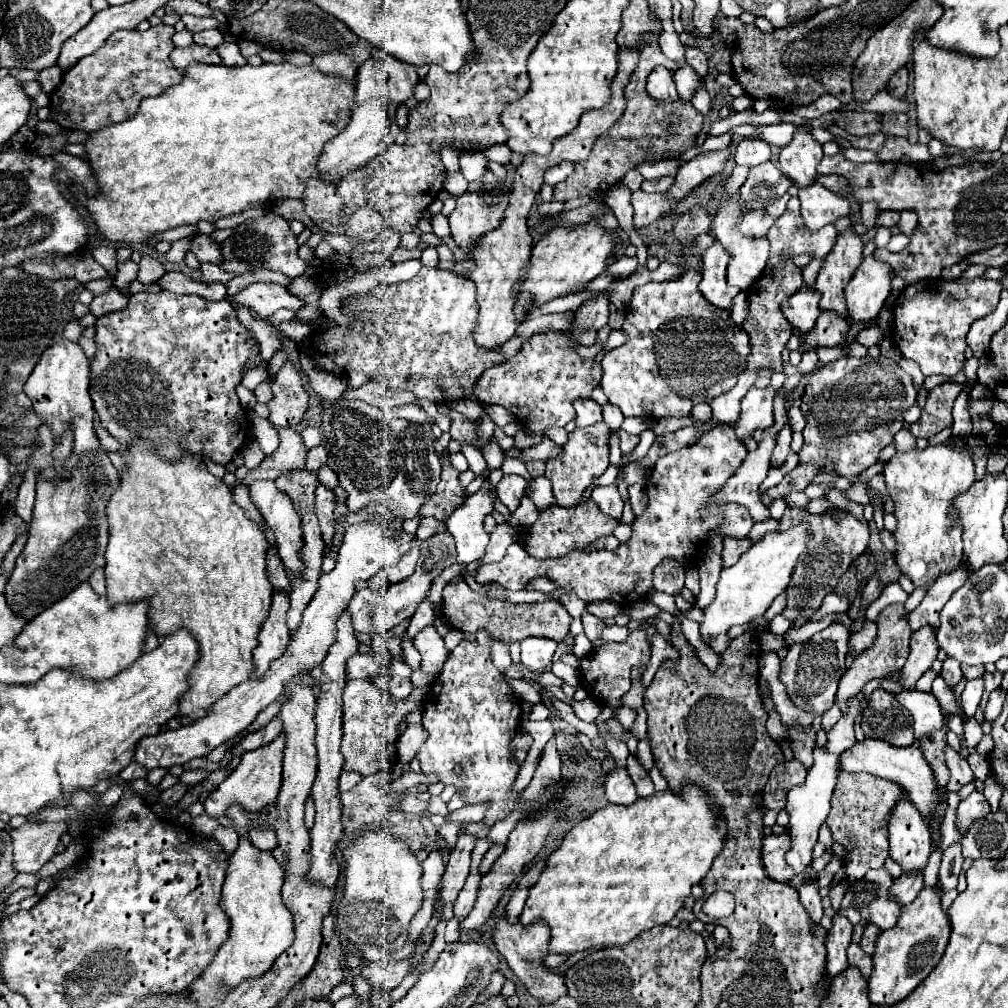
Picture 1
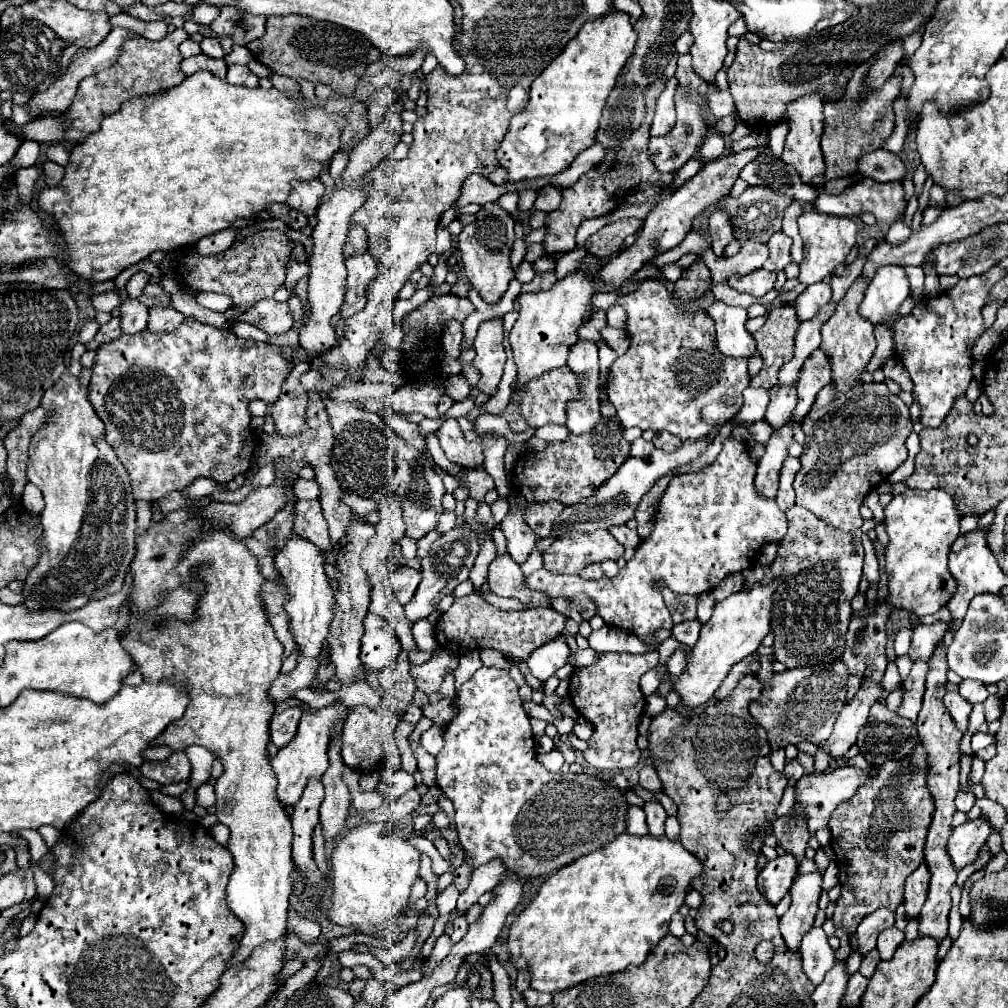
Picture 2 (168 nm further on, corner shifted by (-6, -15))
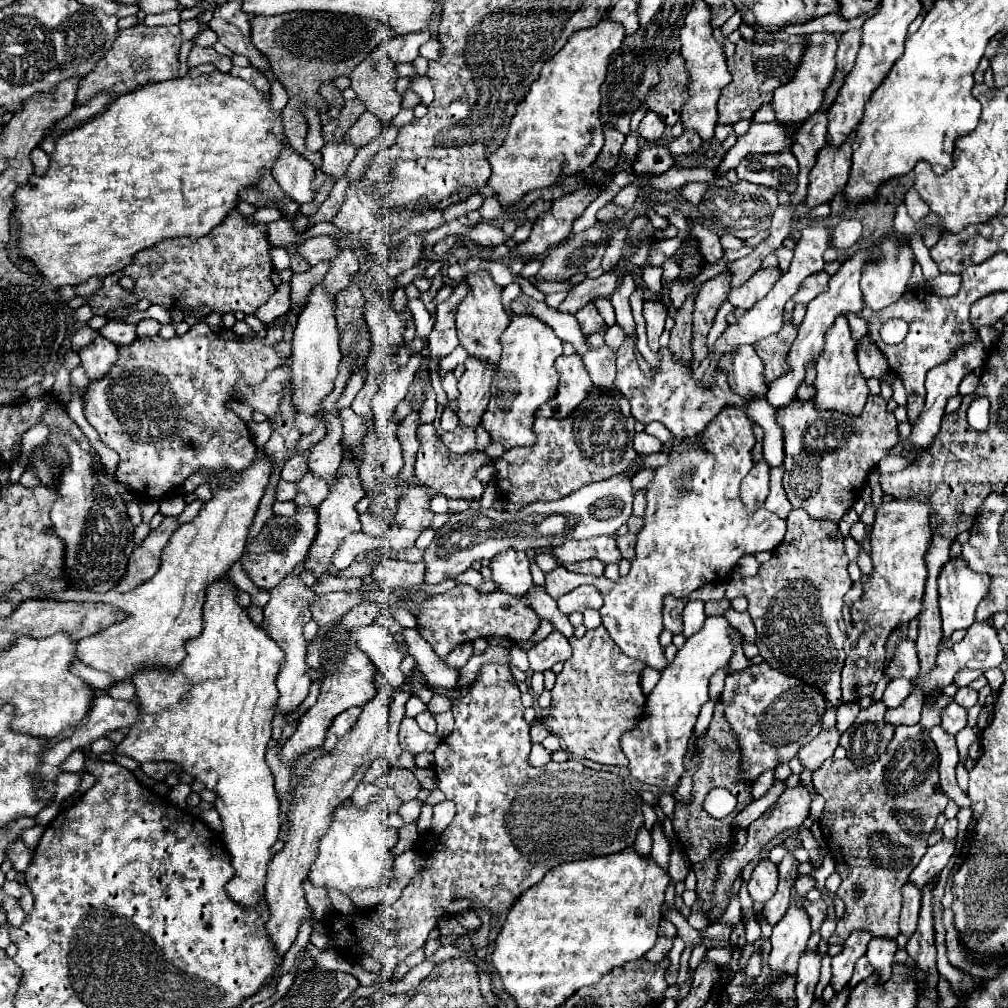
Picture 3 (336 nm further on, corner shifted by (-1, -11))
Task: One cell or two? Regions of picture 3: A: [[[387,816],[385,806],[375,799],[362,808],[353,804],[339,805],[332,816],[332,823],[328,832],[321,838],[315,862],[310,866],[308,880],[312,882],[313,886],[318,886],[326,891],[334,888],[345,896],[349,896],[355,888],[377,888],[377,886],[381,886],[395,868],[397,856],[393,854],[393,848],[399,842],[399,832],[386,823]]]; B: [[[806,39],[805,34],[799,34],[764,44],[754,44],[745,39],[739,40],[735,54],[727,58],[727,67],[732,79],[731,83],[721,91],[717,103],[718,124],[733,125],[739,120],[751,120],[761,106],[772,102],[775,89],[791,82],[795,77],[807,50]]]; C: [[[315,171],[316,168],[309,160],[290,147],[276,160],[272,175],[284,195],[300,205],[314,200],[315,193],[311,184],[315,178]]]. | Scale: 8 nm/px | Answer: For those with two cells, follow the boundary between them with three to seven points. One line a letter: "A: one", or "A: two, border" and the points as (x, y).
A: one
B: one
C: one

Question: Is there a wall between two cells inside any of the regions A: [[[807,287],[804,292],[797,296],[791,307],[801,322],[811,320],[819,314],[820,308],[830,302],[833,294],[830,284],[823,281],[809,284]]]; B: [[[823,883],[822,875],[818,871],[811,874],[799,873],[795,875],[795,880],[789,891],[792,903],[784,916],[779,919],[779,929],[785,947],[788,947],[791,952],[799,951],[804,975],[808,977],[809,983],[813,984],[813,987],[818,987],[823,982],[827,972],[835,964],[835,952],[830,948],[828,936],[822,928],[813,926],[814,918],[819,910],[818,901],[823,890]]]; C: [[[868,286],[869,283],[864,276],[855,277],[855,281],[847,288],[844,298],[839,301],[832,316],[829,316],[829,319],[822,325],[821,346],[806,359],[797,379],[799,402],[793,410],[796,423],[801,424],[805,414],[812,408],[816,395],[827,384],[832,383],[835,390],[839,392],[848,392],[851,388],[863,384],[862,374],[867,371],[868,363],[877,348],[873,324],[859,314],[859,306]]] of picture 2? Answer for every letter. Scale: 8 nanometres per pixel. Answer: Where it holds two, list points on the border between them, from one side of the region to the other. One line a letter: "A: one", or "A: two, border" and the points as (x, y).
A: one
B: two, border (813, 926), (803, 936), (799, 950)
C: two, border (820, 347), (830, 364), (831, 382)

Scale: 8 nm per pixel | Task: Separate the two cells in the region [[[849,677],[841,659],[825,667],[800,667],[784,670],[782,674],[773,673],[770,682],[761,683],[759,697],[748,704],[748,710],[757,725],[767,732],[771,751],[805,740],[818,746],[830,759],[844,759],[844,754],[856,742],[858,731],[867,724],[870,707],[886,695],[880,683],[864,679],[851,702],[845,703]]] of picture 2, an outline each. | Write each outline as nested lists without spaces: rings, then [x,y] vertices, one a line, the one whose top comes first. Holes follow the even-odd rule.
[[[841,659],[825,667],[800,667],[784,670],[782,674],[773,673],[770,682],[761,683],[759,697],[748,704],[748,710],[757,725],[767,732],[771,751],[798,745],[804,740],[813,744],[828,740],[845,706],[849,677]]]
[[[864,679],[850,703],[845,703],[828,740],[815,744],[830,759],[844,759],[844,754],[856,742],[858,731],[867,724],[869,710],[879,697],[886,695],[880,683]]]

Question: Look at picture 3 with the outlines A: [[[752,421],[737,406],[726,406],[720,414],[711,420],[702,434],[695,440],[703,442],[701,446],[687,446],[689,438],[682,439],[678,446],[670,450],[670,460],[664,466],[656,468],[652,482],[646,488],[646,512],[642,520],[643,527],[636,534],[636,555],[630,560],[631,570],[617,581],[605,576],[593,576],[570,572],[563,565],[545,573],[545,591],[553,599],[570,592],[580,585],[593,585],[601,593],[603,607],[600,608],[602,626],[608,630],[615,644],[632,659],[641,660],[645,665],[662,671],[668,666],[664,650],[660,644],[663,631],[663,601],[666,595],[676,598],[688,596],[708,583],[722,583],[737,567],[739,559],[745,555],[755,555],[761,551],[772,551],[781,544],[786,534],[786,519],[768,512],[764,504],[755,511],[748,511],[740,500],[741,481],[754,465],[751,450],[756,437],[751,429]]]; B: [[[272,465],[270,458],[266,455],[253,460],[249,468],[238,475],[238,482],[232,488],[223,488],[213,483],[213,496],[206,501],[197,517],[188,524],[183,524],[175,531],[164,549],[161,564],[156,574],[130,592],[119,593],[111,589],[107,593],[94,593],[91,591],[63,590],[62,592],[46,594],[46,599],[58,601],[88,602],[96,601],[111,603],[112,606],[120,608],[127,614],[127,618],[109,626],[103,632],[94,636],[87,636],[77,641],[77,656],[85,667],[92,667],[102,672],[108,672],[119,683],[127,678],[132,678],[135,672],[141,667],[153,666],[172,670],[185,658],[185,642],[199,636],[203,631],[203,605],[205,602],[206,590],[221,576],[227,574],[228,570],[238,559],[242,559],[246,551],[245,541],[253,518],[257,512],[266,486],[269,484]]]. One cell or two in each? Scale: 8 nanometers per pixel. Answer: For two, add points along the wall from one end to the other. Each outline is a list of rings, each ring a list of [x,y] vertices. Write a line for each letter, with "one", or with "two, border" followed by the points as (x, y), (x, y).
A: one
B: one

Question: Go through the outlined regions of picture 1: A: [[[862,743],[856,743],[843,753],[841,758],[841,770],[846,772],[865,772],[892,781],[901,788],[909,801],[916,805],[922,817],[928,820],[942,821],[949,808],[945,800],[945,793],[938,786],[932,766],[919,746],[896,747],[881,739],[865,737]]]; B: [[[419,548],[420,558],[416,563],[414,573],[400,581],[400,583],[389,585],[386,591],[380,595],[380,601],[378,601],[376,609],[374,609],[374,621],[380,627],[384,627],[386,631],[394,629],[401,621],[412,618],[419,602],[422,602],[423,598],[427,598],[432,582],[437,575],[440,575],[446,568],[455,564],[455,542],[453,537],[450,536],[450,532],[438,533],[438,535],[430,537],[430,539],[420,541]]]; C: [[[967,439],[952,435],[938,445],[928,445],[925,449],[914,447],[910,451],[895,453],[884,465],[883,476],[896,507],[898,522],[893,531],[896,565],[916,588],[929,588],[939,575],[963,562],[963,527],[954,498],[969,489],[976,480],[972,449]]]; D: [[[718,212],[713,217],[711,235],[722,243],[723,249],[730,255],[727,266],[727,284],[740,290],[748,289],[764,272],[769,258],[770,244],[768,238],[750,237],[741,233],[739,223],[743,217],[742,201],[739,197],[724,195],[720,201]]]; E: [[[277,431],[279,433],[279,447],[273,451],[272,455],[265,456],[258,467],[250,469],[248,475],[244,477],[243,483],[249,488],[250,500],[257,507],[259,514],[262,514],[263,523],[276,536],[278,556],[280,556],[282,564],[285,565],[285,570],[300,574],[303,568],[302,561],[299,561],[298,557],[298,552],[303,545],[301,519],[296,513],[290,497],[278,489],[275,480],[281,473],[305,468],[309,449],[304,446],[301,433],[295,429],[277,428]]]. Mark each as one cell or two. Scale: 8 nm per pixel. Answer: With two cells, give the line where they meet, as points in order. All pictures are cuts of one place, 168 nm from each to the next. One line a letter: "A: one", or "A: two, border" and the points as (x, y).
A: one
B: one
C: one
D: one
E: two, border (274, 480), (270, 478), (257, 479), (253, 480), (248, 486)

